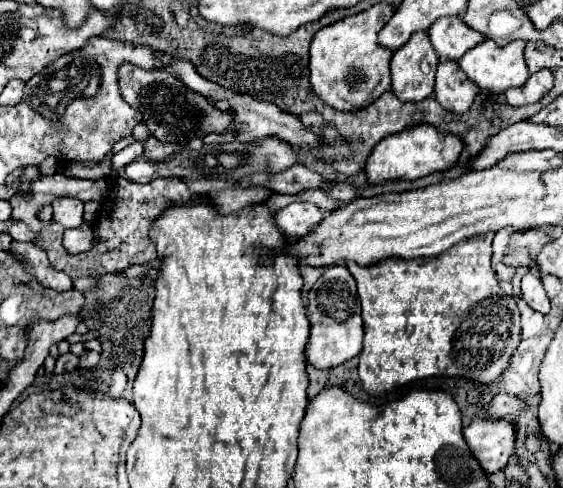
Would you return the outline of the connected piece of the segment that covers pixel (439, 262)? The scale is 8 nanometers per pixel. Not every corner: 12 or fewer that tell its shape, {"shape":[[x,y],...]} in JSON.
{"shape":[[488,232],[432,258],[346,262],[368,394],[490,384],[520,310]]}

